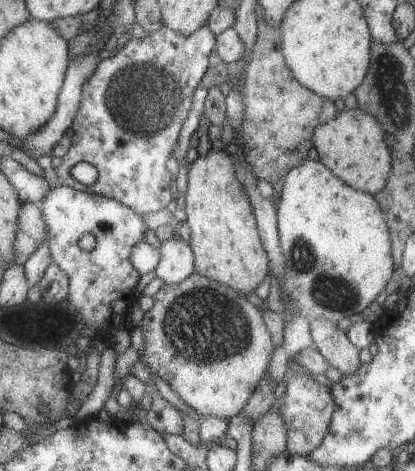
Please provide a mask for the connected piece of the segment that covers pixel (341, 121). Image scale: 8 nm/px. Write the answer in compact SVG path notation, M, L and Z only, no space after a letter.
M344 108L342 111L337 112L332 119L314 128L312 143L317 151L318 160L339 178L339 180L342 180L347 186L355 190L374 195L385 186L392 167L390 148L388 148L383 141L385 133L383 127L372 114L359 108Z

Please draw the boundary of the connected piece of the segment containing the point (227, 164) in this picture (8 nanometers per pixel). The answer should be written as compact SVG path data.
M209 149L189 162L184 194L186 223L190 230L189 246L194 254L194 272L227 285L241 294L249 294L268 275L269 261L263 248L251 203L236 177L231 157L223 149Z

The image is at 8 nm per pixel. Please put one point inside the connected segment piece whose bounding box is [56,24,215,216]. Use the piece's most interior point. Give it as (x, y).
(132, 106)

